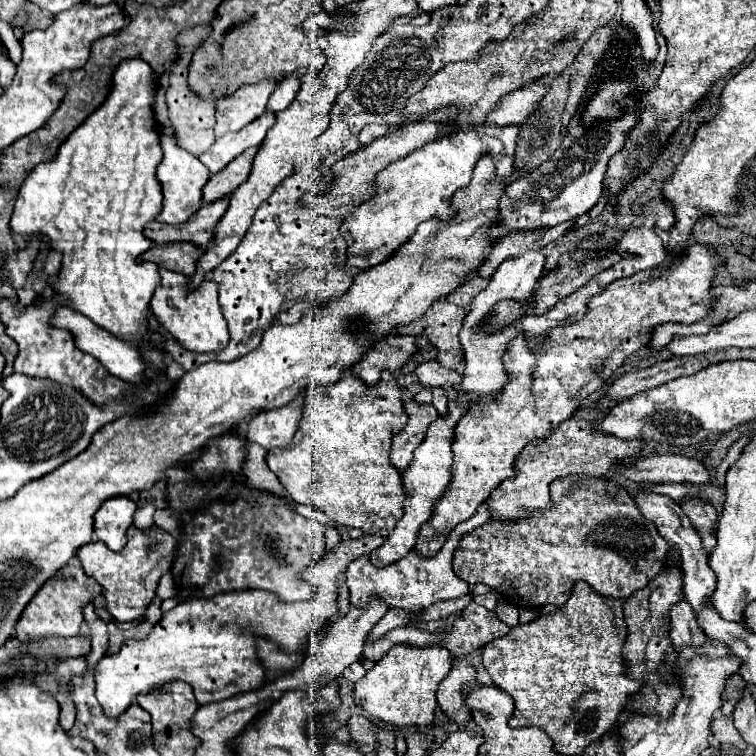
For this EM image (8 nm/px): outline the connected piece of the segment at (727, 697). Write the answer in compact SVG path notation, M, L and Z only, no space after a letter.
M733 674L727 684L725 684L725 690L723 690L723 706L721 706L721 712L725 716L731 716L733 710L735 710L735 704L741 700L743 696L743 690L745 690L745 680L739 676L739 674Z

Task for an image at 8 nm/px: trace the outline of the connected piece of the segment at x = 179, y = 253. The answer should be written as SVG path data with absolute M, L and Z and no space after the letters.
M169 244L167 248L149 248L141 260L145 262L155 262L159 268L171 270L171 272L181 272L185 276L193 276L195 272L195 262L203 254L201 248L193 244Z

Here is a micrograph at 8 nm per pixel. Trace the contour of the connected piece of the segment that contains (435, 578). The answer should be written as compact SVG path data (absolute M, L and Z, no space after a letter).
M481 504L477 508L477 512L469 520L465 520L457 528L453 528L453 532L449 534L447 542L431 558L423 558L421 554L411 550L399 562L395 562L395 564L391 564L387 568L375 568L367 560L367 556L361 556L357 562L351 562L349 568L347 568L347 588L349 588L349 594L351 594L351 602L357 604L357 606L363 606L369 600L369 596L379 596L391 608L405 608L409 614L415 616L423 608L427 608L427 606L431 606L435 602L453 600L457 596L469 594L469 586L453 572L451 560L453 560L453 552L459 546L459 542L465 536L465 532L471 532L471 530L479 528L485 522L489 522L489 508L485 504Z

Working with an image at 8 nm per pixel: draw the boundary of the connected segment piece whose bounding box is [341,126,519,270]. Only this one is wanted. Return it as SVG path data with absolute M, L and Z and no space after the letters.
M479 126L473 130L461 130L453 132L453 136L447 136L445 140L425 144L425 148L419 148L417 152L411 152L409 156L397 160L397 164L389 164L389 168L385 168L385 172L381 172L381 176L377 178L377 184L381 184L381 192L377 192L377 196L373 196L369 204L361 204L357 212L351 212L351 216L347 216L341 224L341 236L349 244L347 264L359 270L373 268L389 260L393 252L413 236L415 228L421 222L433 216L451 220L453 194L469 184L473 168L481 156L493 158L495 180L509 178L515 166L513 162L517 134L519 126Z

